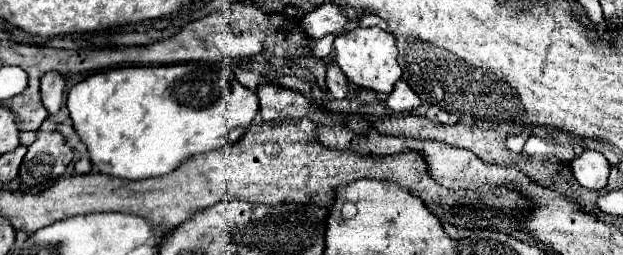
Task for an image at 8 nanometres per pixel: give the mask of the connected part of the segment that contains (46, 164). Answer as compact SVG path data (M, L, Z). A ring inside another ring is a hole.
M37 132L37 140L29 146L21 170L19 180L27 186L39 186L49 180L59 178L69 162L73 160L73 150L67 146L65 138L59 132Z

